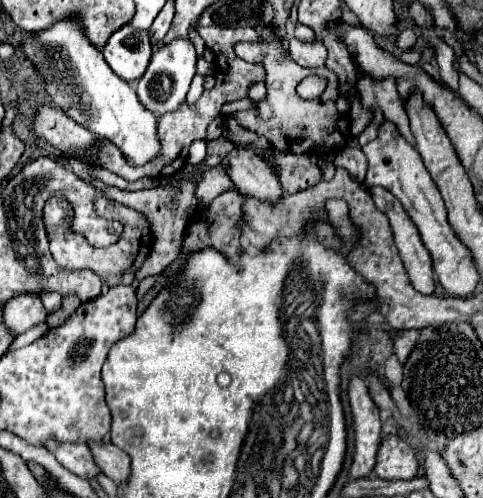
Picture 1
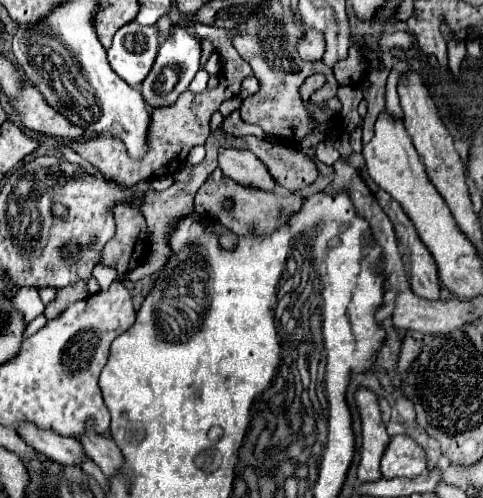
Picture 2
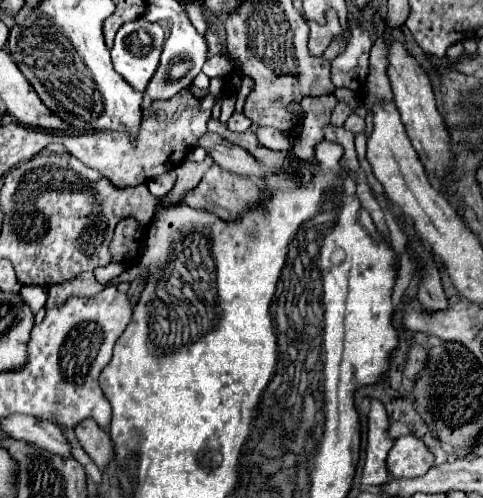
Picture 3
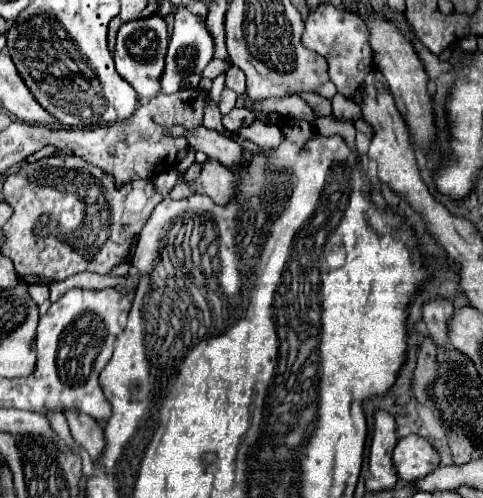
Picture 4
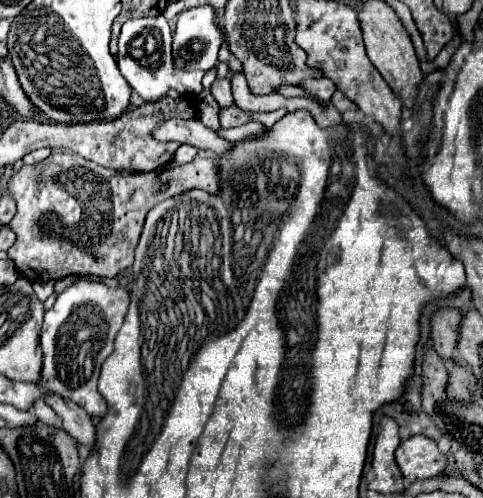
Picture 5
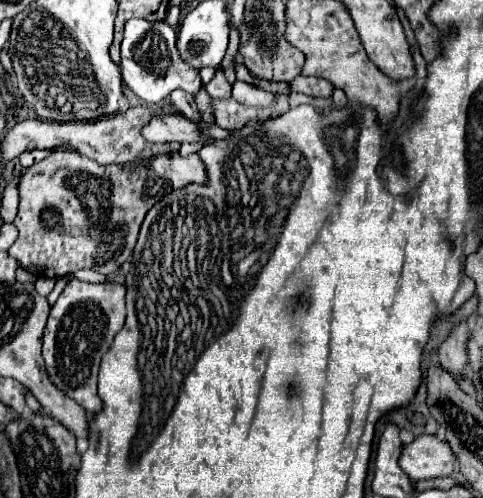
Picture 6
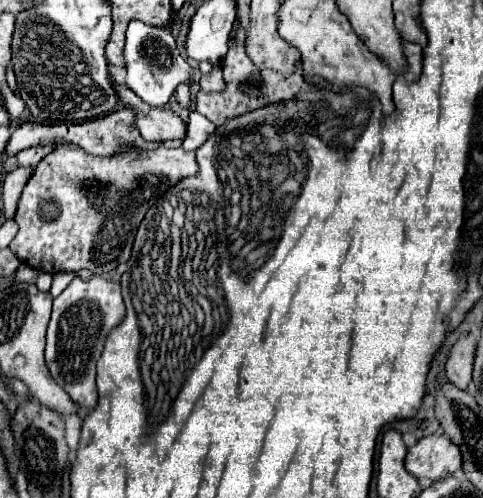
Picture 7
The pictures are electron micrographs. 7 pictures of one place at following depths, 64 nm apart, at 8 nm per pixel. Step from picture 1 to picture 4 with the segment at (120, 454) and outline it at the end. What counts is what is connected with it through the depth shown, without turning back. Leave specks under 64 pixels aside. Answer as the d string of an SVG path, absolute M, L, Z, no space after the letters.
M66 412L66 418L68 418L70 432L72 432L76 444L82 446L92 456L92 460L96 462L104 452L104 430L102 430L102 426L88 416L80 416L78 412Z

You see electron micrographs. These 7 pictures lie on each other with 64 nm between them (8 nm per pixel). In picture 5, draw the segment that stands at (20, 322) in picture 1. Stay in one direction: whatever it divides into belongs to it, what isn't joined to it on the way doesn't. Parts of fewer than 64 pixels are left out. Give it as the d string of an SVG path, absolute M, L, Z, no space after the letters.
M34 282L32 286L34 286L34 292L36 292L36 296L38 296L40 302L46 302L46 298L54 292L54 290L52 290L54 282Z

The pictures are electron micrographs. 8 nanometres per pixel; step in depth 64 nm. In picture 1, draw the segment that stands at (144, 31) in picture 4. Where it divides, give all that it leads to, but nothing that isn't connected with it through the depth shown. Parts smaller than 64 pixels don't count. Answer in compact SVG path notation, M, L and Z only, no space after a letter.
M126 24L108 38L102 54L106 64L122 80L138 80L146 72L148 60L152 58L150 36L148 32L136 32L136 28Z

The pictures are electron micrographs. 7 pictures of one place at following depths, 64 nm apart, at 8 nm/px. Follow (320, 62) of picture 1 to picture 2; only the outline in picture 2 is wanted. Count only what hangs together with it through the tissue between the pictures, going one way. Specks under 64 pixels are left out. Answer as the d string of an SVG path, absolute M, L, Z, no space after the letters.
M308 30L300 42L298 42L298 54L302 60L306 62L318 62L322 60L324 56L324 36L322 32L316 32L316 30Z

